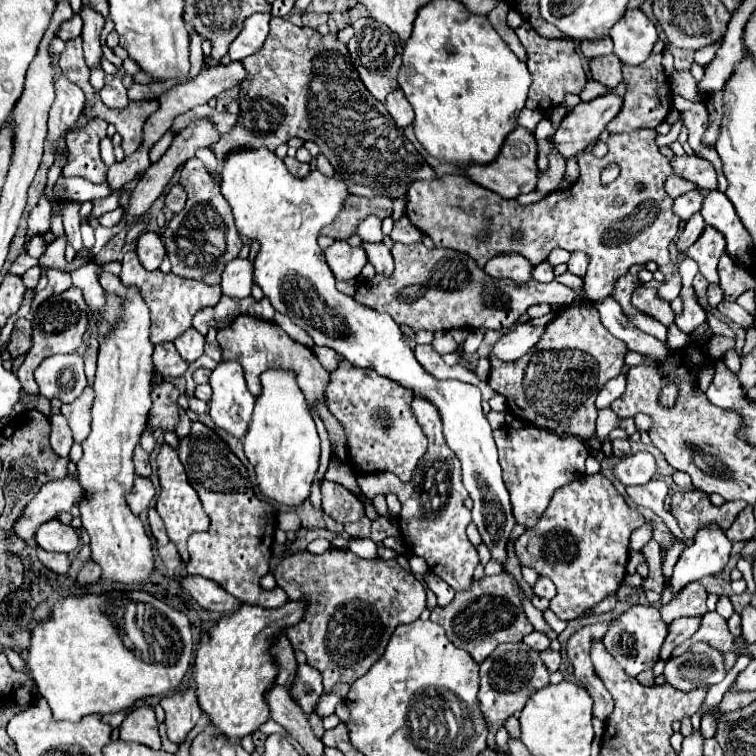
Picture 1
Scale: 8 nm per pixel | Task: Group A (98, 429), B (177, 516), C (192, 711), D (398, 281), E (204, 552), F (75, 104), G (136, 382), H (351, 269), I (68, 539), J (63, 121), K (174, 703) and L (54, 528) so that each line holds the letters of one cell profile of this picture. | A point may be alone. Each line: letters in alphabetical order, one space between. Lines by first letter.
A G
B
C K
D
E
F J
H
I L

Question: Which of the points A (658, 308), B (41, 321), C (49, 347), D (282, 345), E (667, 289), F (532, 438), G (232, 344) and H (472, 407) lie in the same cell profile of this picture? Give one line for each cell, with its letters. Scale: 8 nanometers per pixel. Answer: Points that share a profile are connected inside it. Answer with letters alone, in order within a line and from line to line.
A
B C
D G
E
F
H

